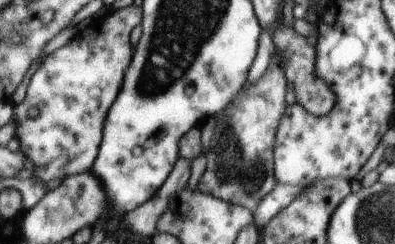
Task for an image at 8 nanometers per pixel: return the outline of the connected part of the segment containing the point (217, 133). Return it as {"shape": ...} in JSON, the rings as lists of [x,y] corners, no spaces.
{"shape":[[[271,51],[271,59],[263,75],[255,83],[243,85],[231,101],[215,113],[210,137],[211,147],[206,152],[206,165],[197,181],[196,189],[227,203],[253,209],[276,184],[273,166],[273,137],[286,113],[285,88],[287,77],[282,58]]]}

